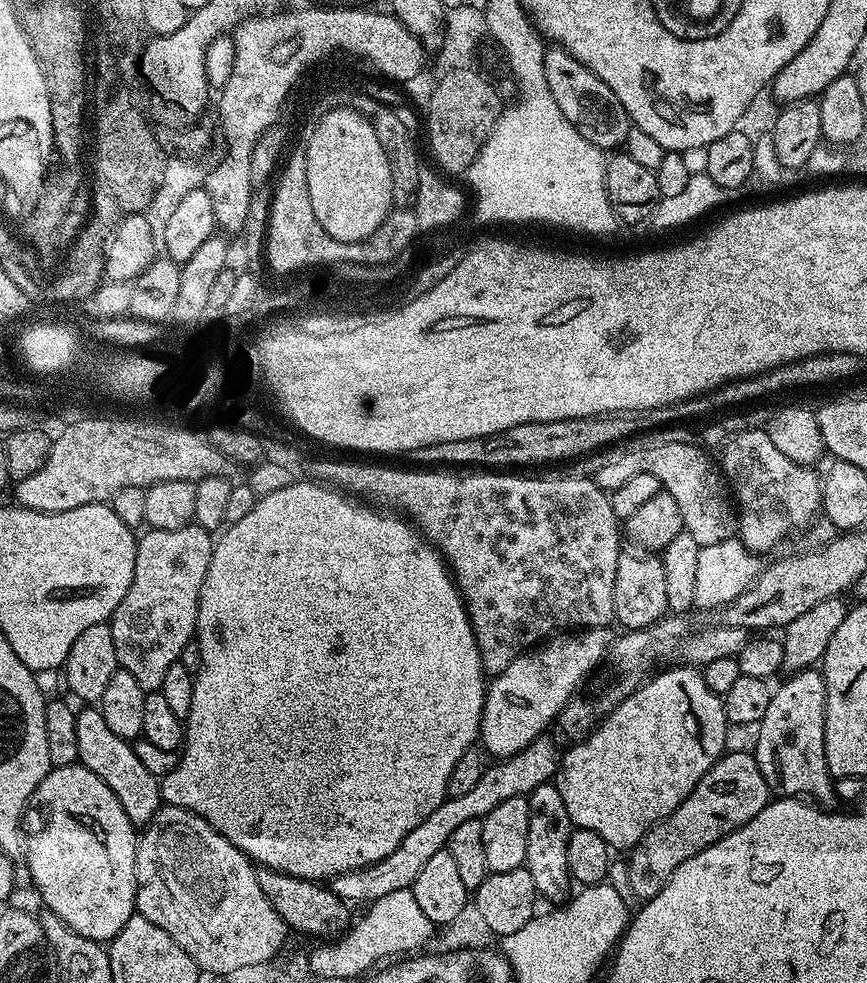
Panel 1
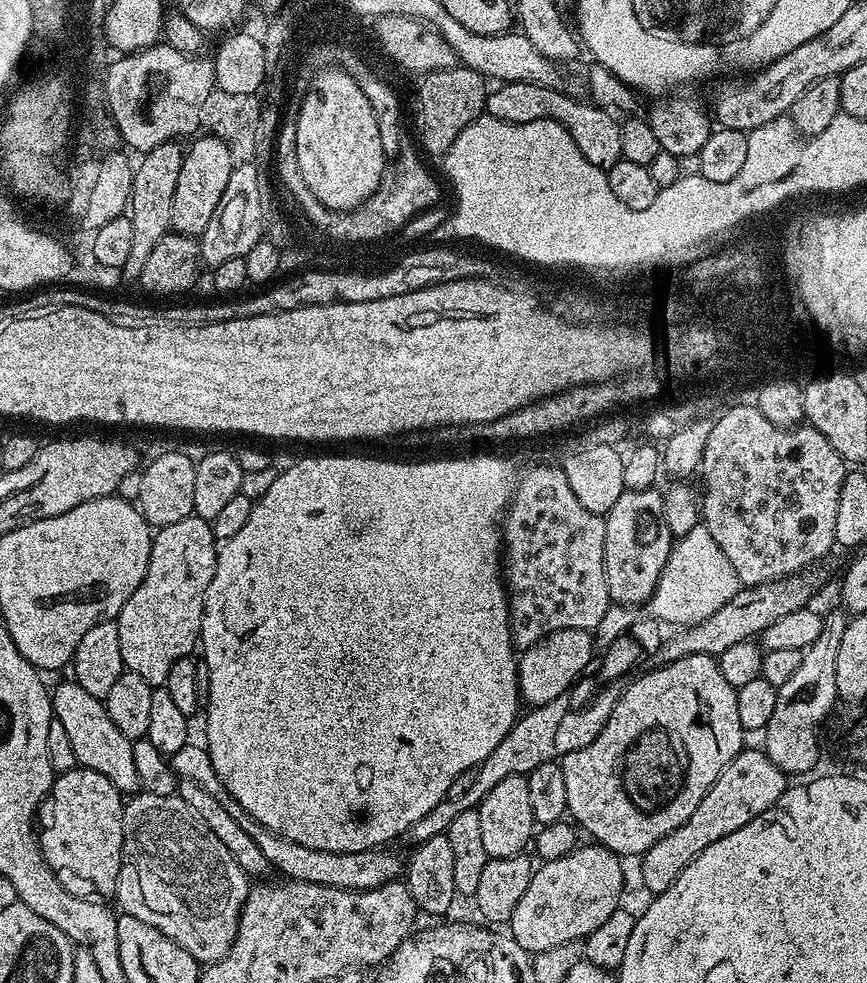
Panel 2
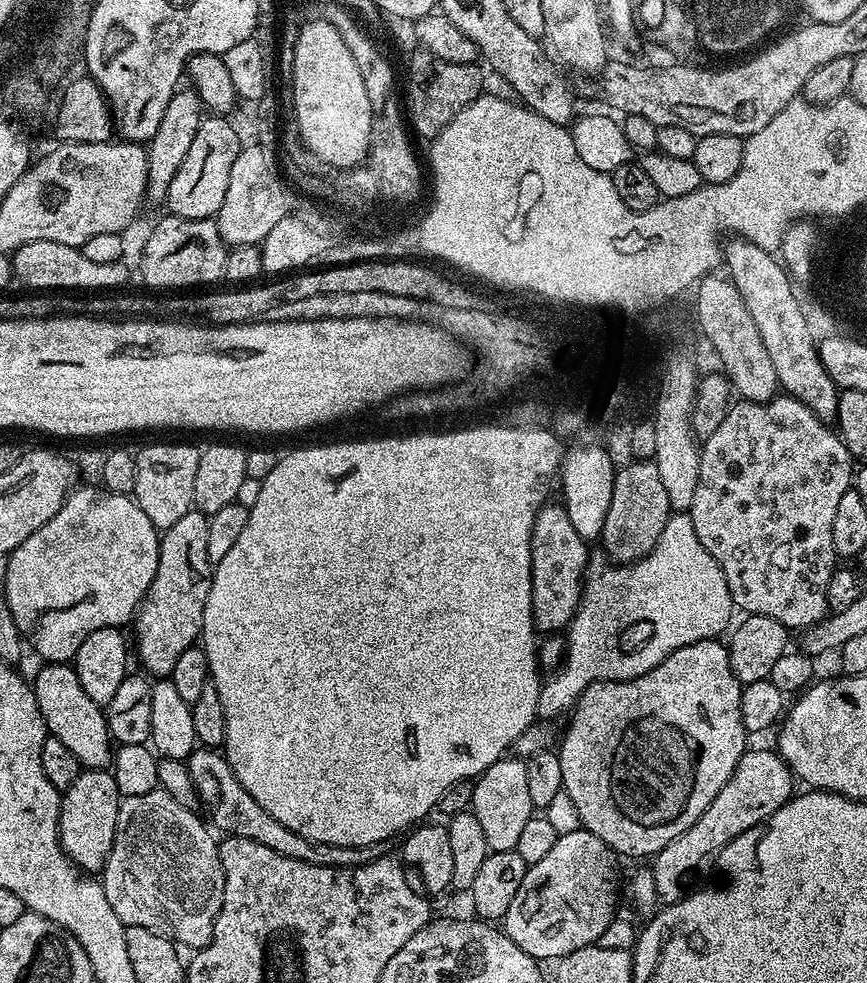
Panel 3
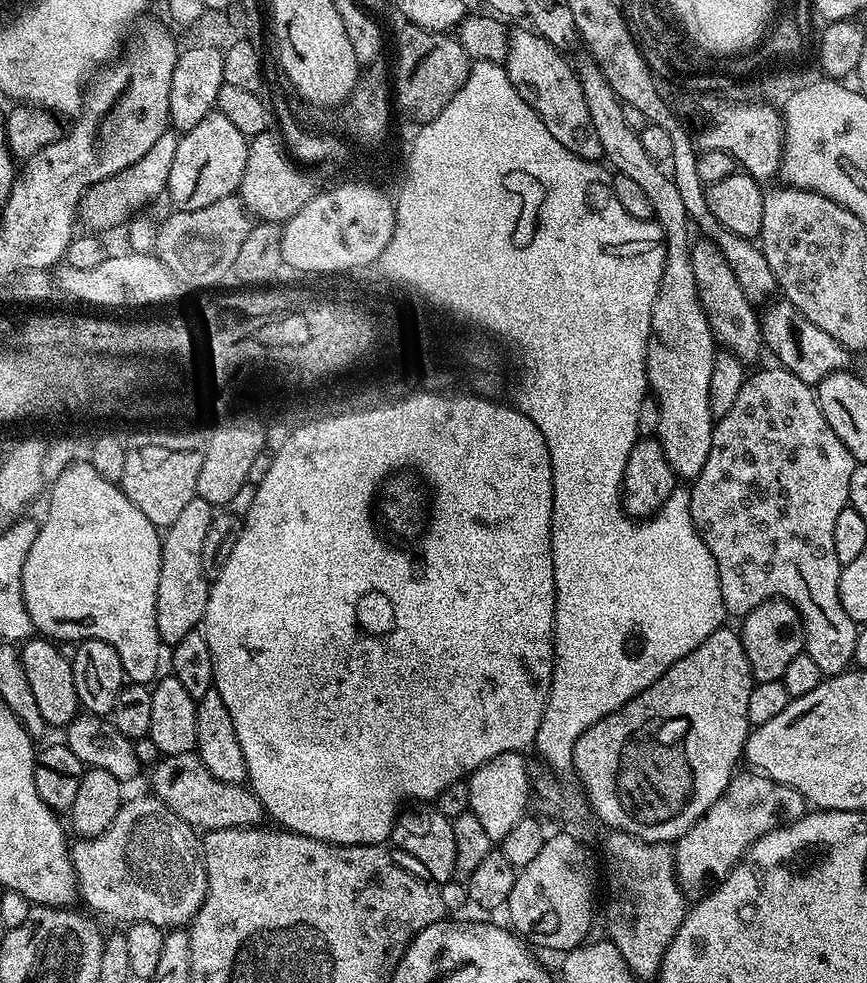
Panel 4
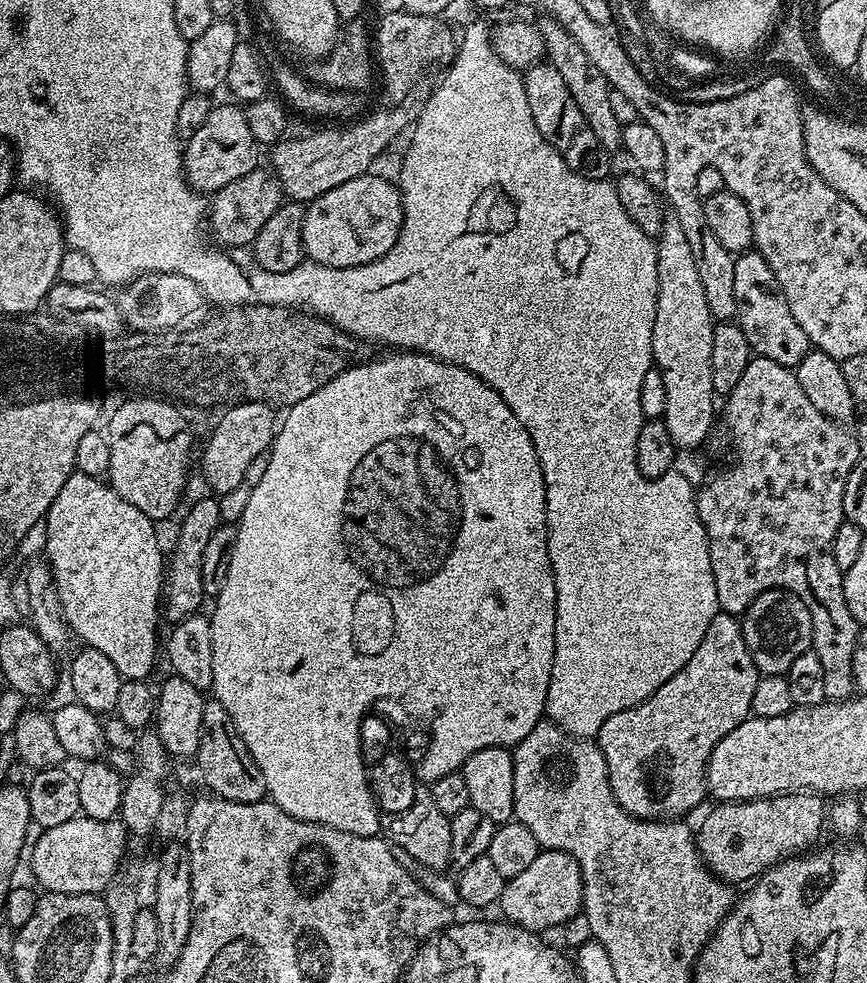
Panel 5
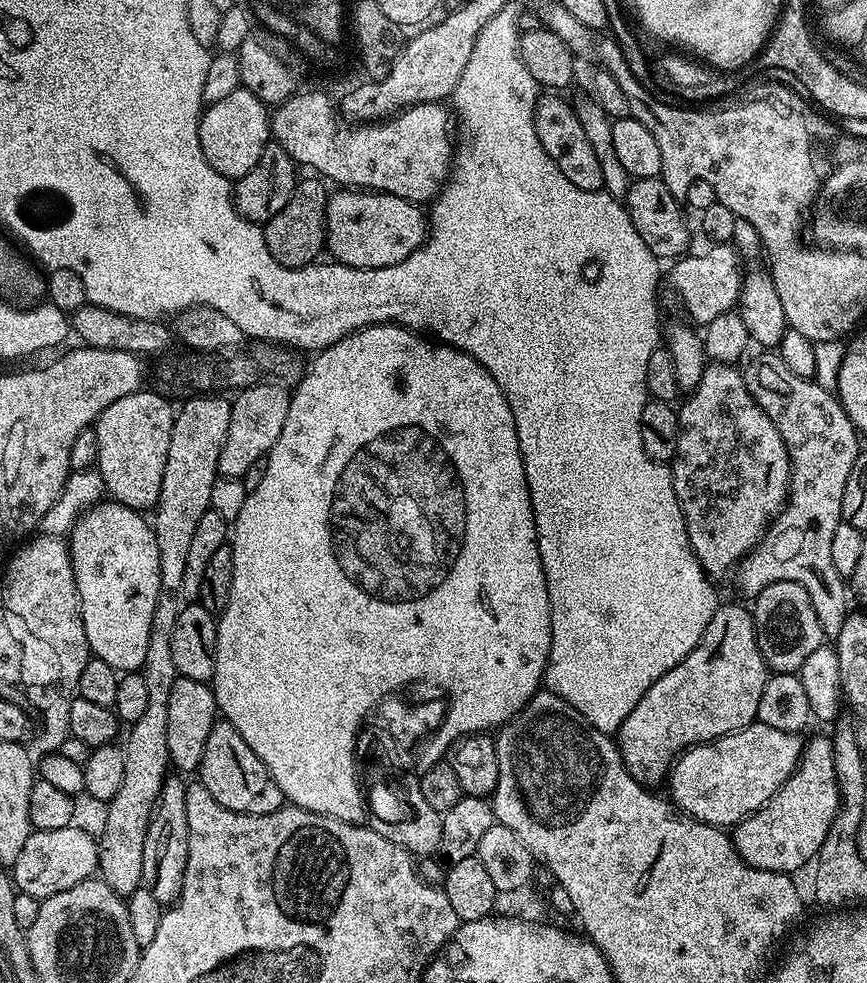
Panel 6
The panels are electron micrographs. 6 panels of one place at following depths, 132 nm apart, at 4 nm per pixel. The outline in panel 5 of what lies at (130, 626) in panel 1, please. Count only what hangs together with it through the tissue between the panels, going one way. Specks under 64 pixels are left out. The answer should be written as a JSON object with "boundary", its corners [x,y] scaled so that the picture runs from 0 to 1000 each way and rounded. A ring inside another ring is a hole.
{"boundary":[[[253,508],[231,509],[212,525],[212,530],[208,533],[208,542],[203,545],[203,558],[191,574],[191,605],[187,610],[187,623],[195,627],[195,632],[206,633],[213,631],[216,627],[227,626],[232,622],[231,613],[238,610],[235,597],[233,596],[233,564],[242,551],[242,543],[256,531],[256,513]]]}

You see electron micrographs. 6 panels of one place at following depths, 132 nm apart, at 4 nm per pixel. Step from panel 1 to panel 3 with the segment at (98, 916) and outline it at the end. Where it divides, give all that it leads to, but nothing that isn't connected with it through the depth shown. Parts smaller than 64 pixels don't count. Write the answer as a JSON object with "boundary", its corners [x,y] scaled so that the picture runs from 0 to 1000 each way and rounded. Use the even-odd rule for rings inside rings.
{"boundary":[[[97,783],[69,811],[69,861],[89,883],[101,889],[119,884],[136,840],[140,808],[125,783]]]}

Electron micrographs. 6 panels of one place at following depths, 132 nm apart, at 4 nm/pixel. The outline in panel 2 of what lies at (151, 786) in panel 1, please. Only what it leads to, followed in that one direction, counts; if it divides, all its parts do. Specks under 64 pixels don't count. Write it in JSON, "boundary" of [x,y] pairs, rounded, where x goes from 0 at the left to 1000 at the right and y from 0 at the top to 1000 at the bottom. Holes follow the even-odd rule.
{"boundary":[[[87,694],[61,699],[58,707],[63,731],[76,739],[89,778],[118,787],[118,791],[127,791],[127,796],[140,808],[156,807],[161,802],[159,783],[155,780],[157,761],[153,754],[148,753],[145,747],[131,739],[131,734],[127,734],[119,711],[108,706],[99,706],[99,702],[95,702],[95,698]]]}

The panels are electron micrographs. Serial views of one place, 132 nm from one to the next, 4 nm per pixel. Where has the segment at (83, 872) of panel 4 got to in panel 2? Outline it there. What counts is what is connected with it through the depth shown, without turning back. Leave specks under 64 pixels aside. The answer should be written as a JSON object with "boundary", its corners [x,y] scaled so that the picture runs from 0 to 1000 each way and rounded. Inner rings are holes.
{"boundary":[[[163,805],[160,808],[153,809],[143,820],[141,848],[143,856],[141,857],[138,888],[131,908],[131,915],[138,919],[137,927],[144,932],[160,934],[163,938],[168,938],[168,942],[178,942],[178,946],[187,946],[187,950],[191,950],[201,958],[205,958],[205,962],[210,962],[228,978],[243,979],[258,974],[275,950],[275,938],[279,930],[279,922],[284,918],[288,902],[288,892],[281,888],[279,881],[275,881],[275,877],[270,877],[270,869],[265,869],[265,865],[261,865],[261,861],[256,861],[254,854],[247,849],[247,844],[242,844],[242,840],[238,840],[238,836],[233,836],[233,832],[228,832],[228,828],[224,828],[224,824],[219,820],[215,820],[215,816],[210,816],[206,808],[183,810]]]}

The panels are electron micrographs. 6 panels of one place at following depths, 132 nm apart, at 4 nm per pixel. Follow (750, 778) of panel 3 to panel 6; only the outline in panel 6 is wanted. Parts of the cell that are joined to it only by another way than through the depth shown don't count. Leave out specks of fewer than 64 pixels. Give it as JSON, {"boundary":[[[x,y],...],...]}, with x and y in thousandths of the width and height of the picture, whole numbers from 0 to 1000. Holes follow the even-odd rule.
{"boundary":[[[954,748],[941,749],[937,757],[934,753],[923,766],[923,776],[918,778],[917,785],[911,787],[909,795],[893,807],[890,813],[843,843],[844,859],[850,869],[874,885],[918,889],[926,879],[935,880],[945,872],[948,857],[953,857],[953,848],[957,848],[957,838],[962,836],[968,823],[969,805],[962,787],[960,754]]]}

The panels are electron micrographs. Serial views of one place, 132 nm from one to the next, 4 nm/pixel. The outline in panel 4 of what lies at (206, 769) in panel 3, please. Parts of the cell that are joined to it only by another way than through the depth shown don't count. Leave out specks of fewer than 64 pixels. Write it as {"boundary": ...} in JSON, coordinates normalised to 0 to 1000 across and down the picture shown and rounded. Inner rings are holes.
{"boundary":[[[223,764],[215,767],[186,770],[185,774],[174,780],[172,784],[174,805],[181,813],[188,815],[194,822],[216,838],[232,845],[249,845],[251,843],[288,842],[296,841],[306,833],[307,827],[301,816],[283,799],[253,796],[247,791],[233,776],[231,770]]]}

